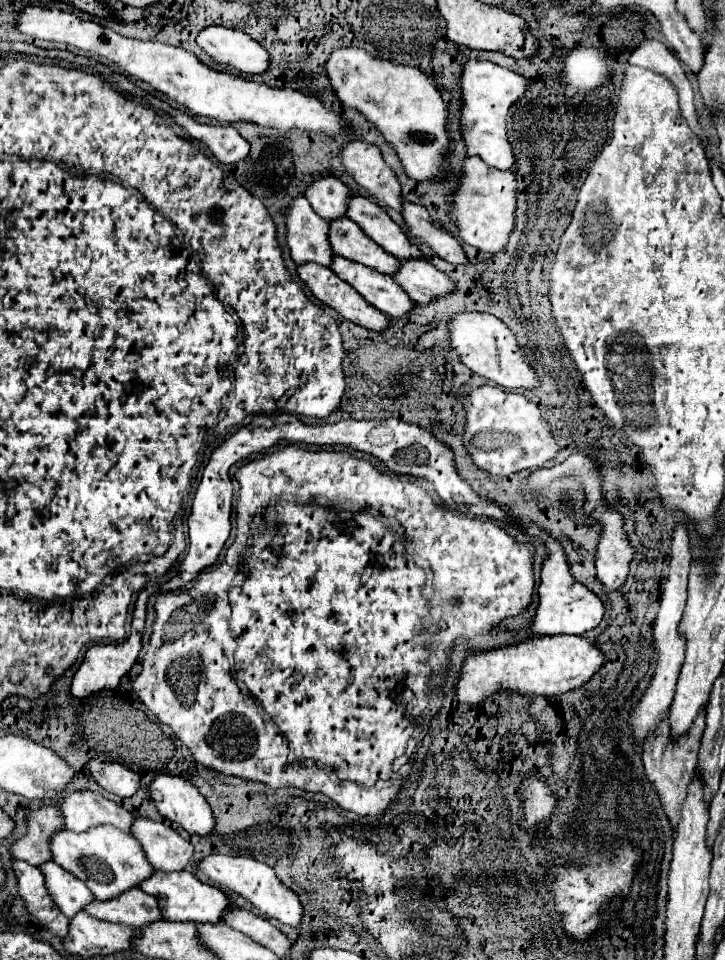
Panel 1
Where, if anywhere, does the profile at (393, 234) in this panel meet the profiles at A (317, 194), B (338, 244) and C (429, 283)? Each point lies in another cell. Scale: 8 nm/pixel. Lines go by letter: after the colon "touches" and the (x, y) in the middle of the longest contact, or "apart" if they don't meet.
A: touches (347, 203)
B: touches (370, 237)
C: touches (410, 258)

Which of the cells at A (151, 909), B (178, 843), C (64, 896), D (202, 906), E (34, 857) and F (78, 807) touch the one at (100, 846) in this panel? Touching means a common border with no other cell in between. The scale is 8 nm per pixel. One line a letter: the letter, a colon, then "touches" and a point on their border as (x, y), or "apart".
A: touches (116, 895)
B: touches (142, 850)
C: touches (74, 875)
D: touches (146, 878)
E: touches (49, 840)
F: touches (97, 826)

